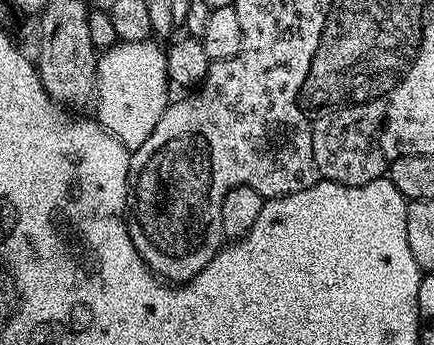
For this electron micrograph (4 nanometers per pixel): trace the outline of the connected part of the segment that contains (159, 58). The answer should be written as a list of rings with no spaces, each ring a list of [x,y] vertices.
[[[154,39],[117,42],[112,48],[102,49],[95,61],[94,119],[129,150],[139,148],[153,134],[153,126],[161,122],[161,114],[165,114],[169,103],[167,53],[155,43]]]

